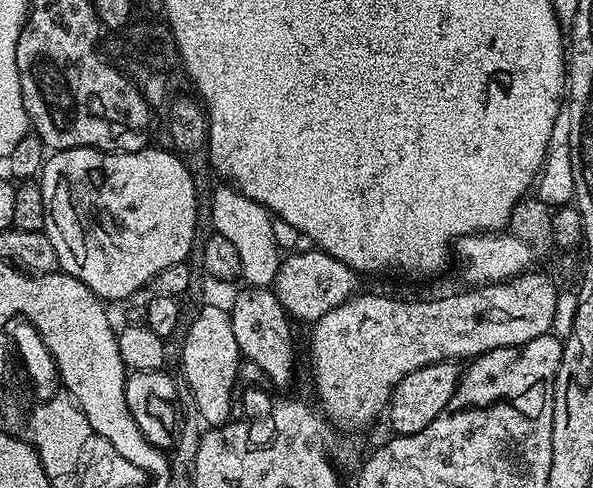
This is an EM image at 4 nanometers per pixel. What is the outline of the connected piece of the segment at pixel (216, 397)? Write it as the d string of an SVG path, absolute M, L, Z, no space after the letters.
M206 305L190 325L186 333L185 348L182 349L179 370L184 371L183 382L194 393L194 407L209 428L221 427L231 420L231 391L238 387L236 374L240 371L242 356L238 340L234 338L232 316L220 307Z

